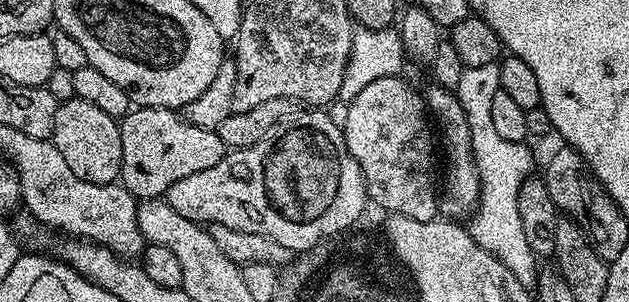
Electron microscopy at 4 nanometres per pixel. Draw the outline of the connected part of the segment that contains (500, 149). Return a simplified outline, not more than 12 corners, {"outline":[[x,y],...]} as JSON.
{"outline":[[499,63],[465,68],[454,91],[470,126],[480,202],[472,238],[531,285],[518,190],[533,175],[527,143],[488,120]]}

